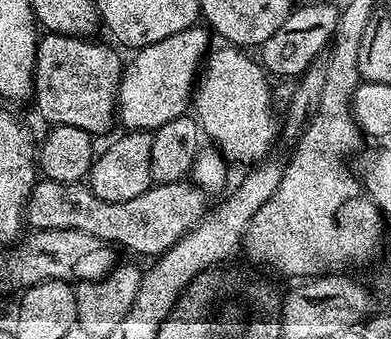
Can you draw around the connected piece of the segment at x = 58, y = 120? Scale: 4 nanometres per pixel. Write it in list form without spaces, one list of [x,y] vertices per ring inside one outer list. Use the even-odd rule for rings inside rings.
[[[49,32],[41,35],[34,65],[32,106],[38,109],[46,124],[84,128],[91,136],[99,136],[110,125],[115,125],[124,58],[113,45],[94,41],[98,40]]]

